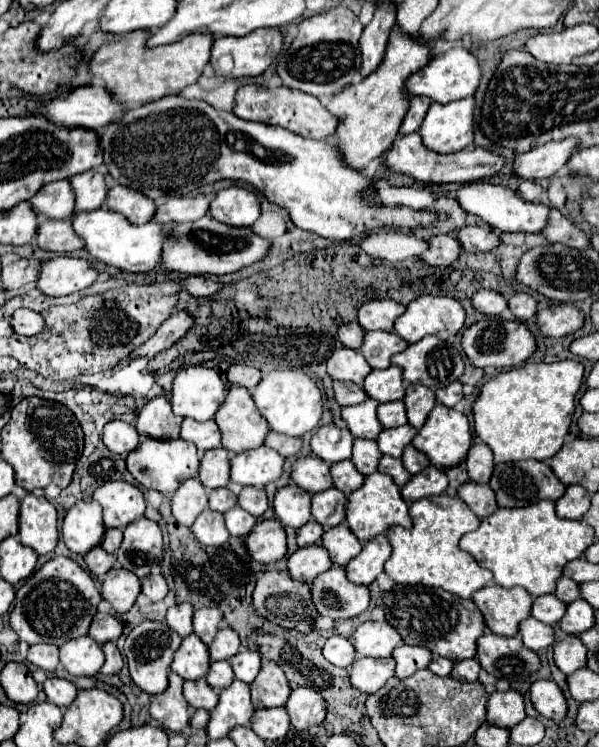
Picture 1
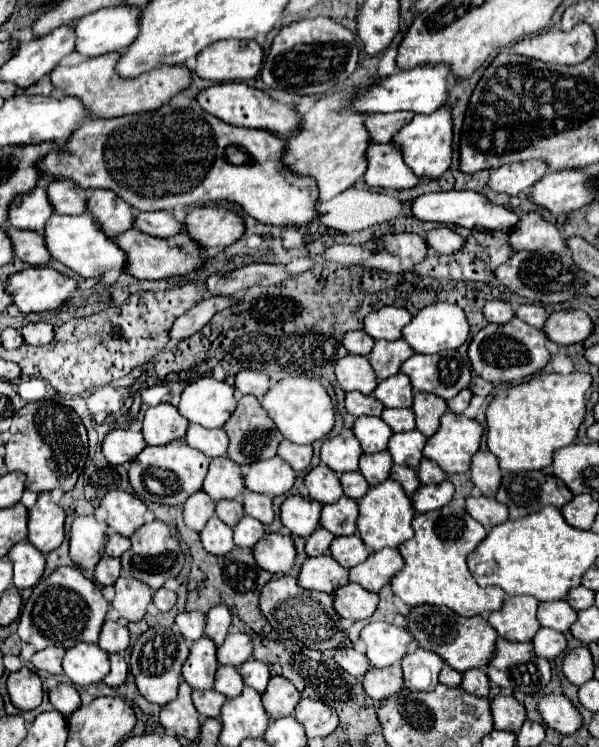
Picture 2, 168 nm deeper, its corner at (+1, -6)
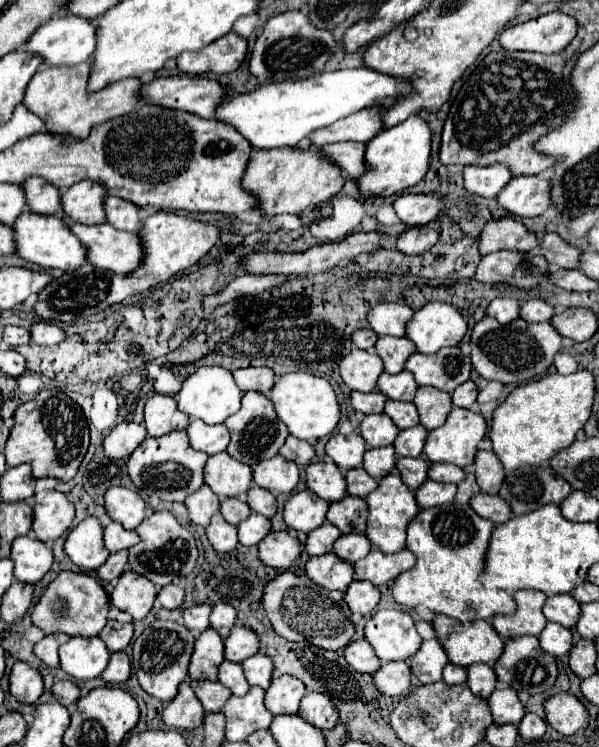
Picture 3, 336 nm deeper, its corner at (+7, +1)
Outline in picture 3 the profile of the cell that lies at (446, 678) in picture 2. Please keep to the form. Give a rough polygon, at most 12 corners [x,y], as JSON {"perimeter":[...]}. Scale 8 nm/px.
{"perimeter":[[449,663],[443,671],[447,685],[463,685],[467,669]]}

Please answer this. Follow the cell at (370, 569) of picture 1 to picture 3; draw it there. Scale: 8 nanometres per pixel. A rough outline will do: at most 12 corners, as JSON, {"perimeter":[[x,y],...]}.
{"perimeter":[[373,547],[353,567],[357,581],[379,587],[413,569],[409,549],[387,555]]}

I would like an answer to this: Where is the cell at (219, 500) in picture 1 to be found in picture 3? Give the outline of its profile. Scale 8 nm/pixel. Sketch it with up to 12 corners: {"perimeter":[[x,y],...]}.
{"perimeter":[[237,497],[221,503],[221,515],[231,525],[239,525],[251,515],[245,501]]}

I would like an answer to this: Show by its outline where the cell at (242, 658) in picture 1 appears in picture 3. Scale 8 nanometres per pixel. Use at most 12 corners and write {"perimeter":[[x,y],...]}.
{"perimeter":[[253,655],[241,663],[249,685],[267,689],[273,661]]}

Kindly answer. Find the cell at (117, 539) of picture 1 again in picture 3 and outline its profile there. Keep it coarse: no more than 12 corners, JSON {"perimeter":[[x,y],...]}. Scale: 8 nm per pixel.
{"perimeter":[[111,521],[105,527],[105,547],[111,553],[139,541],[135,531]]}

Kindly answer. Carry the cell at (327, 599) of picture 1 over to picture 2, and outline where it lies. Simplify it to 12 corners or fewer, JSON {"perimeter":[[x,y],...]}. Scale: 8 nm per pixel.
{"perimeter":[[359,584],[333,592],[339,618],[367,620],[377,608],[377,594]]}

